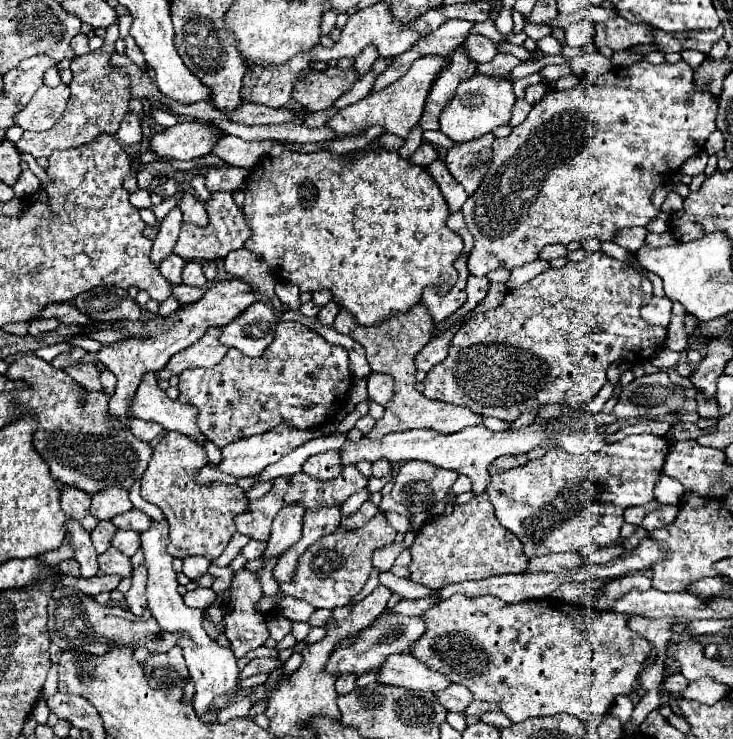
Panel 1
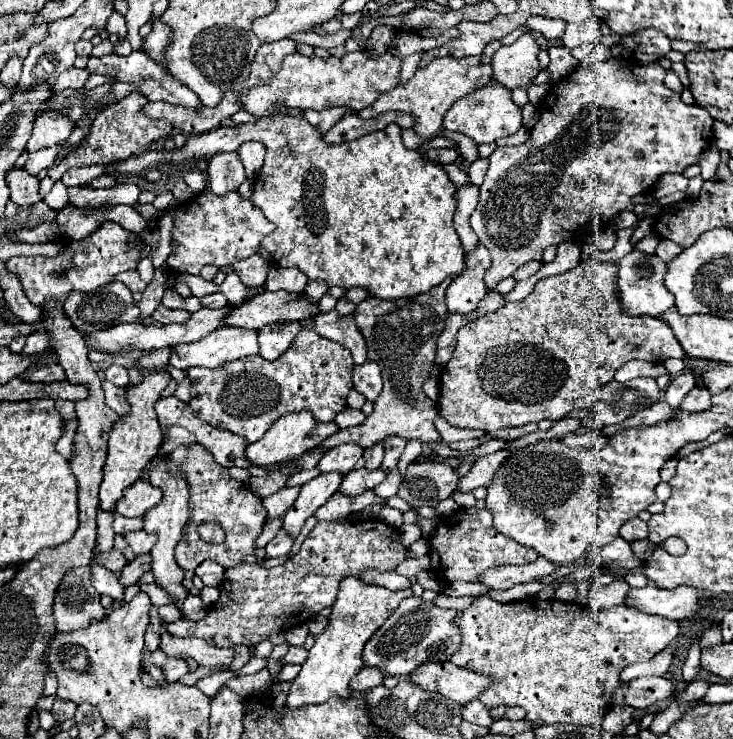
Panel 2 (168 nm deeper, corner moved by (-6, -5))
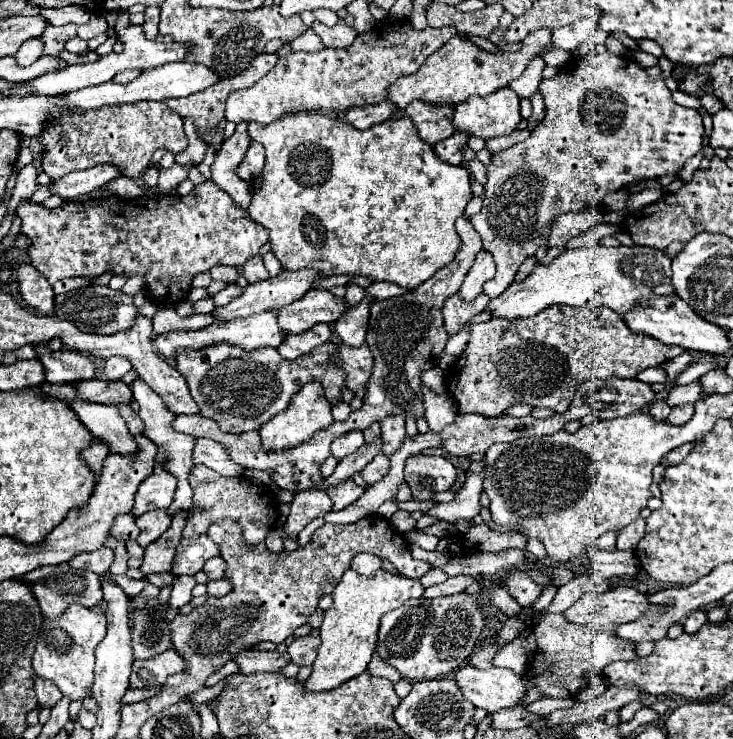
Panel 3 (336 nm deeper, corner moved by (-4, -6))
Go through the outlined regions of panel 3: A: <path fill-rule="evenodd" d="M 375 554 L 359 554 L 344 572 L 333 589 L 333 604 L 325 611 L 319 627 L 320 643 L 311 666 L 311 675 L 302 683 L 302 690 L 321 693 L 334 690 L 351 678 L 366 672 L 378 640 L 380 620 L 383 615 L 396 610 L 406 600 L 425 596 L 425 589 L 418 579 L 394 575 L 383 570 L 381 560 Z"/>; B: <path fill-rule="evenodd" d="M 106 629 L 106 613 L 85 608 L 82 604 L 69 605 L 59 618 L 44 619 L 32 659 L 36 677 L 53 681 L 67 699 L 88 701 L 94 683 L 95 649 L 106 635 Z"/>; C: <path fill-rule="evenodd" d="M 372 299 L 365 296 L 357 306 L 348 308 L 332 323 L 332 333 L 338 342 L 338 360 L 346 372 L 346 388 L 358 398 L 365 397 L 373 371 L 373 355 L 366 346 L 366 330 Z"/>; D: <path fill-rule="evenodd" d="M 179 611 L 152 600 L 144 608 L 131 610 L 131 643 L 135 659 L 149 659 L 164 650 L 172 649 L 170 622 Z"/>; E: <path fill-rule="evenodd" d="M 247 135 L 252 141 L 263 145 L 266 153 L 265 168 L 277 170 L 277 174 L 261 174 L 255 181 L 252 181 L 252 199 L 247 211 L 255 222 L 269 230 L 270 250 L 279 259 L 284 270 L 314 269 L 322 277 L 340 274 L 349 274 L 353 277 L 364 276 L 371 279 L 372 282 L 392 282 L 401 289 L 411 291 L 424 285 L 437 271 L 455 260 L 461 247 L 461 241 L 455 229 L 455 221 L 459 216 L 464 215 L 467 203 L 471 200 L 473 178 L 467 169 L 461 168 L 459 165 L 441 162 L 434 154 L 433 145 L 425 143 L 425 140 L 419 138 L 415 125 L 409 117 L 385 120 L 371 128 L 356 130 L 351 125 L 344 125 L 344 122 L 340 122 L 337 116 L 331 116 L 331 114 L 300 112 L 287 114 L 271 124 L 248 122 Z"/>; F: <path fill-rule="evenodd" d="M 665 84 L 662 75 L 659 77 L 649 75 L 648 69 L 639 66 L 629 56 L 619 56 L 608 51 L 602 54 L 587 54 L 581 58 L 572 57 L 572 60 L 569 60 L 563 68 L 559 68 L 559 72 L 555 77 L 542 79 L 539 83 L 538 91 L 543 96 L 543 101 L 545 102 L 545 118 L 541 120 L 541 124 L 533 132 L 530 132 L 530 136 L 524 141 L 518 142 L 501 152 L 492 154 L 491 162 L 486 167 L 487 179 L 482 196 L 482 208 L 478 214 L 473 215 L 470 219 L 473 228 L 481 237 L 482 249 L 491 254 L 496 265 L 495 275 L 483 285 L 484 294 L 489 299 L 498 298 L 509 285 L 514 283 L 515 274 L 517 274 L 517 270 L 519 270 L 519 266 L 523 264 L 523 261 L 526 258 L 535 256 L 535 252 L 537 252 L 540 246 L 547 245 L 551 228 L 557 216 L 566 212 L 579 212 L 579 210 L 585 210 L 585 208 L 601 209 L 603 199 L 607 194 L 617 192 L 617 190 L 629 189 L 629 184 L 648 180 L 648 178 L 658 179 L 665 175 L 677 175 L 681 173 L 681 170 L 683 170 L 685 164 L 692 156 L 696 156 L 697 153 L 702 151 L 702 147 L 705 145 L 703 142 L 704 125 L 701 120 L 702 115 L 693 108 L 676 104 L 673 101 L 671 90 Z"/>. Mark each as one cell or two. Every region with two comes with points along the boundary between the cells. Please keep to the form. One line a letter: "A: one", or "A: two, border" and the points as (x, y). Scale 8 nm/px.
A: two, border (350, 569), (367, 577), (371, 577), (382, 569)
B: one
C: two, border (338, 342), (352, 347), (358, 347), (362, 343), (365, 344)
D: one
E: one
F: one

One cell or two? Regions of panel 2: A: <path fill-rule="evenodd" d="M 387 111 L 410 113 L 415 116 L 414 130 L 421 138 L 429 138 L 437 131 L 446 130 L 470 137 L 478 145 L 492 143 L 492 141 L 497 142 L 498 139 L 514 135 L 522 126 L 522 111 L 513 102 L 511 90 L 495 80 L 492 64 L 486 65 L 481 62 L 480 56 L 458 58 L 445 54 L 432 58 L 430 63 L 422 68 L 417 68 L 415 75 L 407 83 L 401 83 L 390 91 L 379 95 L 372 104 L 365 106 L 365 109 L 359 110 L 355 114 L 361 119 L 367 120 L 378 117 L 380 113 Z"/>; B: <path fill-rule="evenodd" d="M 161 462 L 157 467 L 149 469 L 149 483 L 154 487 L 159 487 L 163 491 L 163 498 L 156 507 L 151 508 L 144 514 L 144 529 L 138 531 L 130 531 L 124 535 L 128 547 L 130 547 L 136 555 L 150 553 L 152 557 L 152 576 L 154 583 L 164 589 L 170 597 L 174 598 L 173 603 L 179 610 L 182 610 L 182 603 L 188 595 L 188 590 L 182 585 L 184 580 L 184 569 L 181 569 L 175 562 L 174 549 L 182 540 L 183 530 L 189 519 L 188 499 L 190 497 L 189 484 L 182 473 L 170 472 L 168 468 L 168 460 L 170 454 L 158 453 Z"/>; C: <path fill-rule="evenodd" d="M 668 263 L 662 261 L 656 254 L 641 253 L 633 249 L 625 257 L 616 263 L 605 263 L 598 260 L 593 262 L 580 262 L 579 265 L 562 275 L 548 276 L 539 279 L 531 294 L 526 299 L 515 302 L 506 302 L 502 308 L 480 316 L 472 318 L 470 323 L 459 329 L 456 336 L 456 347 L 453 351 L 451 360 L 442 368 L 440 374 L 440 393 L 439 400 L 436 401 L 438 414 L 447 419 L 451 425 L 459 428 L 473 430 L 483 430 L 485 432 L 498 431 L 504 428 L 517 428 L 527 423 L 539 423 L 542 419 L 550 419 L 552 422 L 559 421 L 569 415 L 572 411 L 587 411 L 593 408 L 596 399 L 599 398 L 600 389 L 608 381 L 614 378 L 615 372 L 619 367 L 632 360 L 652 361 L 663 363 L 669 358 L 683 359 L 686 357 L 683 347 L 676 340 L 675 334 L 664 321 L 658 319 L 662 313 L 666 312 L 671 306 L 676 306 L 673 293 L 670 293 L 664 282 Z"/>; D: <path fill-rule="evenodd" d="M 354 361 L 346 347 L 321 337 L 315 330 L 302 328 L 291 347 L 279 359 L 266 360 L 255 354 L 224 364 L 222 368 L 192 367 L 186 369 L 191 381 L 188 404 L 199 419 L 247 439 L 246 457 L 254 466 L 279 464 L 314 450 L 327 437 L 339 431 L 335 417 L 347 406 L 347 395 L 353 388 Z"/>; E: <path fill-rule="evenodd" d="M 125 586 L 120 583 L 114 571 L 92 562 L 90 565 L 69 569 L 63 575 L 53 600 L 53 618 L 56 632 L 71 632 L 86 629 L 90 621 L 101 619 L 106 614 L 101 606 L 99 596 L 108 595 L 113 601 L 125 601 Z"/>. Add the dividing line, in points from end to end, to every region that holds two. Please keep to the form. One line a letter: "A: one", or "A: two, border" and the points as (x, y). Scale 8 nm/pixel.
A: two, border (494, 78), (486, 85), (459, 98), (444, 113), (441, 124), (442, 129)
B: two, border (143, 529), (146, 529), (155, 536), (155, 542), (150, 552)
C: two, border (614, 263), (617, 268), (615, 284), (620, 306), (631, 316), (648, 315), (657, 318)
D: two, border (333, 420), (317, 420), (306, 408), (286, 412), (257, 440), (249, 444)
E: two, border (90, 565), (89, 582), (100, 594)

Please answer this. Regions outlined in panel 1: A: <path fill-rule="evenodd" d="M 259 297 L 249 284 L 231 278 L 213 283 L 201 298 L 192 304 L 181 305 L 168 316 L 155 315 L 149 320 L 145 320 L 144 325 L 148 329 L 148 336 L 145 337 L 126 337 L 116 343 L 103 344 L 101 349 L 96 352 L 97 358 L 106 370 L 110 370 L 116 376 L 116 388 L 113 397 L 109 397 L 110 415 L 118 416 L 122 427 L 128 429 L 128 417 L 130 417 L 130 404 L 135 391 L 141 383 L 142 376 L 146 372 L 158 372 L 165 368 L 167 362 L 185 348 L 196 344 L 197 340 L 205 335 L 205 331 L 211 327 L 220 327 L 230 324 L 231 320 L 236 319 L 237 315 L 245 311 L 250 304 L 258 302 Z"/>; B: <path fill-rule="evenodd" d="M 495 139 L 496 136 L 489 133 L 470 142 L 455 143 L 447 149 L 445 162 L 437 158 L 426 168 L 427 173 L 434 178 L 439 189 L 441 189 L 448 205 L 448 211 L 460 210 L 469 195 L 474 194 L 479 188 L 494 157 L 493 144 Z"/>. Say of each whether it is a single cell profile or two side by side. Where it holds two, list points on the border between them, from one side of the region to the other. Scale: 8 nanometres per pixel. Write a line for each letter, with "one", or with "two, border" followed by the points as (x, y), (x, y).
A: one
B: two, border (445, 162), (445, 167), (450, 175), (468, 195)

